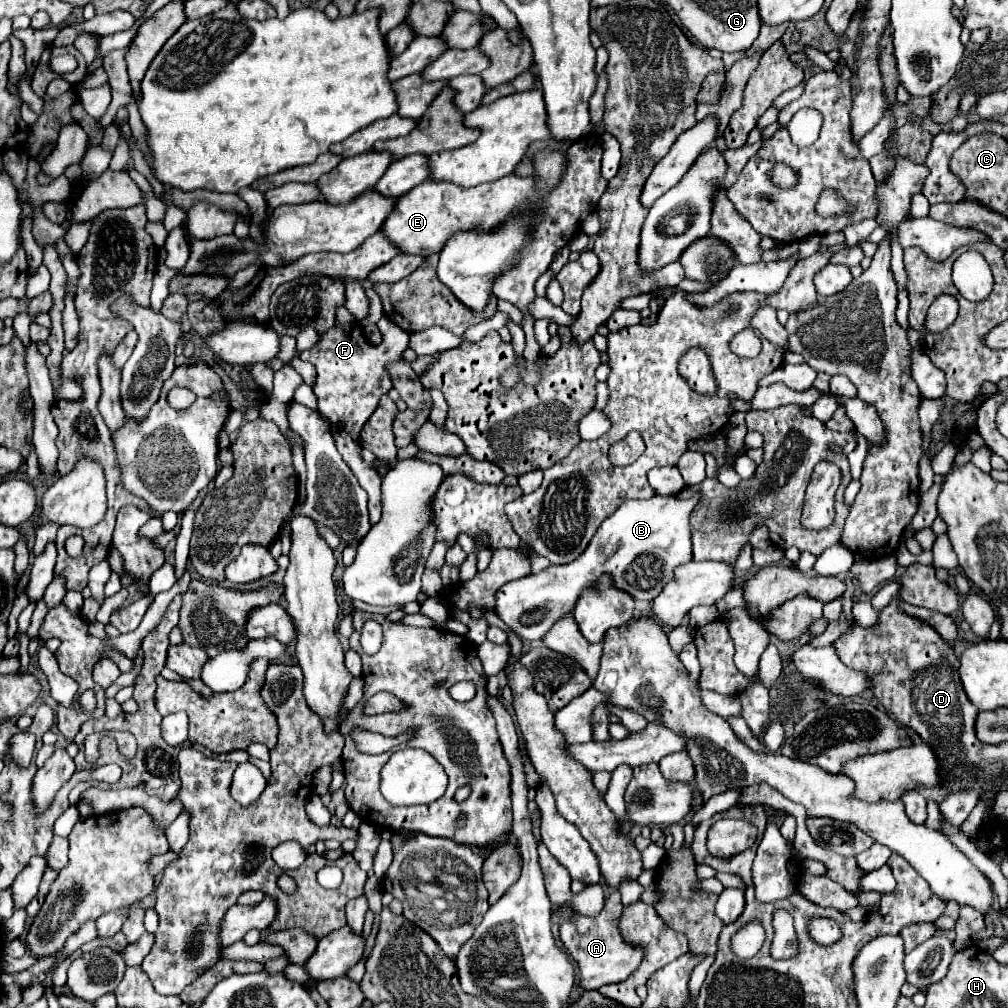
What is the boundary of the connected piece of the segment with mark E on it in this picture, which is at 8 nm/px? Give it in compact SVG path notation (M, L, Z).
M592 136L576 140L566 152L566 168L562 172L560 184L548 194L540 194L536 190L536 176L524 178L514 172L496 182L486 182L474 188L458 188L458 184L450 184L444 180L426 180L424 184L418 184L398 198L394 212L382 226L382 232L388 236L388 240L394 242L402 252L430 256L434 252L440 252L442 244L446 244L446 240L450 240L454 232L488 232L510 222L512 218L532 216L532 220L528 222L528 232L532 238L520 248L520 262L512 270L500 274L492 284L492 294L496 298L512 302L524 316L522 330L526 332L526 384L534 384L540 380L540 370L536 365L540 344L534 336L536 318L530 314L530 304L536 300L534 282L548 270L552 254L568 244L568 234L574 234L580 228L584 220L584 198L600 198L600 194L606 190L608 182L600 174L600 158L602 148Z

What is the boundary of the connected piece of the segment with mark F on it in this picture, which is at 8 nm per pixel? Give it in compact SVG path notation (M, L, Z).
M383 317L382 344L374 346L366 340L362 326L352 320L342 326L330 328L330 332L320 334L320 340L316 346L300 352L300 358L312 362L318 370L314 394L322 400L322 414L330 420L332 436L338 452L342 454L344 462L350 466L360 486L368 494L368 510L370 510L372 524L380 520L380 474L372 466L368 466L360 456L362 452L360 430L364 422L370 418L370 414L374 412L374 408L378 406L378 398L392 388L392 382L386 376L384 364L401 359L403 352L408 348L409 337L408 332L394 324L388 317Z

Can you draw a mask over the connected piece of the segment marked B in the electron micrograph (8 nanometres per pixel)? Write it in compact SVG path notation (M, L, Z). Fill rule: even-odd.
M656 494L648 500L626 500L612 516L608 516L600 524L600 528L592 536L586 552L582 556L578 556L578 560L574 560L572 564L564 564L564 566L550 566L548 570L544 570L540 574L530 574L530 576L524 576L524 578L504 584L496 592L496 606L494 606L496 616L502 622L506 622L506 626L522 640L528 640L528 642L540 640L552 628L552 624L556 620L560 620L564 614L574 610L574 604L580 598L582 590L586 586L590 586L594 580L598 580L604 572L612 574L614 584L618 588L622 588L624 592L628 592L632 598L654 600L662 592L662 586L666 586L670 580L674 580L674 570L680 564L692 562L690 514L694 512L696 504L700 504L700 500L702 500L700 494L694 494L692 498L676 498L674 494L670 494L670 496Z

